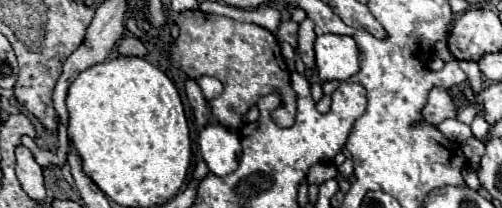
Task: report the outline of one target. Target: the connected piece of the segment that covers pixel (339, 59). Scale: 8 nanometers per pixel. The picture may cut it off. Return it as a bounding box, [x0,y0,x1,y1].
[316,34,360,80]

